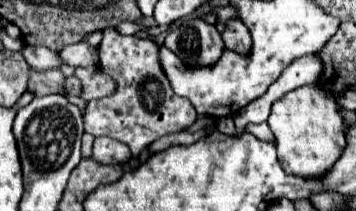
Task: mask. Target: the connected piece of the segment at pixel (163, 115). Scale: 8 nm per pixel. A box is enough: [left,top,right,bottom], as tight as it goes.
[83,27,195,157]

